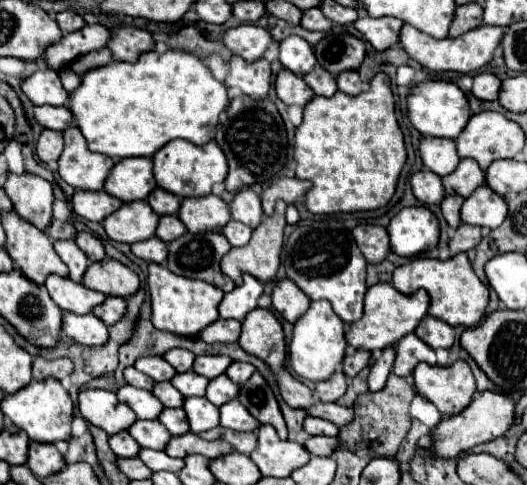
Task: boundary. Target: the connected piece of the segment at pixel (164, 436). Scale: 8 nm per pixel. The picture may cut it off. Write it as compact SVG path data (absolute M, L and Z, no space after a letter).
M136 419L134 425L130 425L128 433L138 441L140 447L150 447L150 449L164 449L164 443L172 437L166 427L158 419Z

